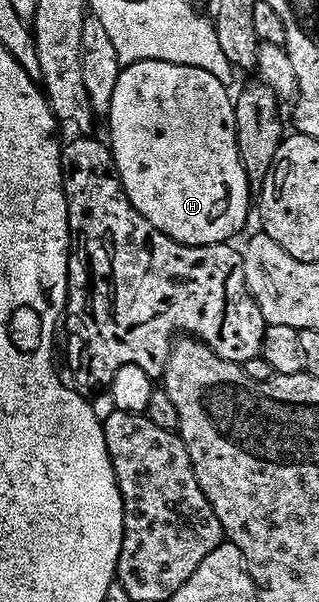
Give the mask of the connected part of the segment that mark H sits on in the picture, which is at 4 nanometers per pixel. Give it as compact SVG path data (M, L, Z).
M142 60L120 67L117 86L113 88L113 102L105 117L107 128L111 131L109 147L115 154L115 169L119 175L121 186L129 198L129 202L157 230L161 230L169 238L182 244L222 244L230 241L234 232L243 228L247 220L247 207L252 207L253 193L247 186L245 170L241 166L241 158L237 150L237 134L235 133L235 106L232 93L209 70L201 70L197 66L181 66L177 62L161 62L160 60Z

